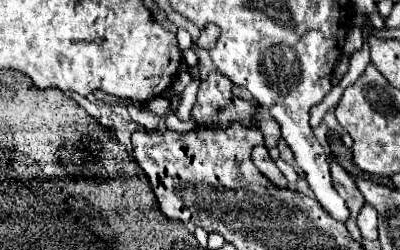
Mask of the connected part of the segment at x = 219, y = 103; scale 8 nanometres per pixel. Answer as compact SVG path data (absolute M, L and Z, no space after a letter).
M213 72L199 88L197 102L191 108L191 118L199 128L227 128L227 124L233 122L257 128L259 112L261 106L255 100L233 96L227 76Z

